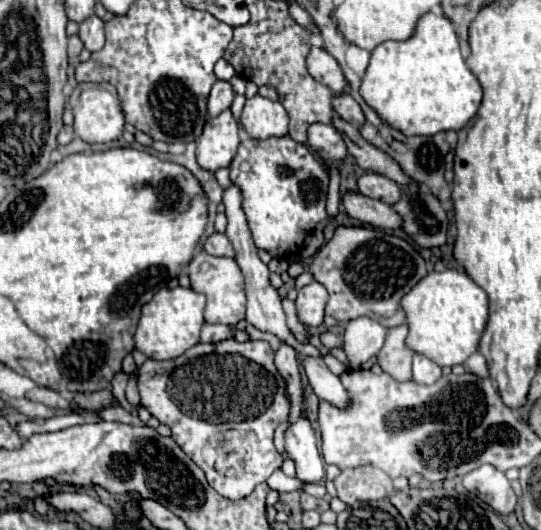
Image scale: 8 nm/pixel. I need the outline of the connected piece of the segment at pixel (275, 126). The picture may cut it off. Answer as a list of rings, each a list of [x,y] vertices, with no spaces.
[[[255,94],[245,102],[239,122],[251,138],[271,138],[287,134],[289,118],[281,102]]]

